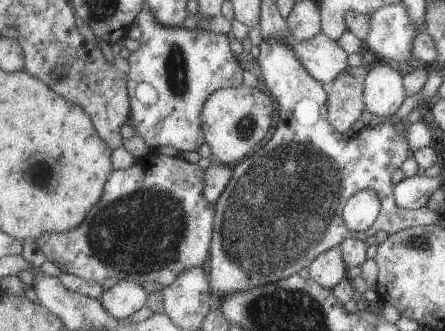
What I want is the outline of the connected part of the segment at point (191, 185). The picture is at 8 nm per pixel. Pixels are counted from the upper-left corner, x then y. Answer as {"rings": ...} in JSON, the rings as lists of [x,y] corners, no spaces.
{"rings":[[[151,151],[146,157],[142,157],[142,159],[134,162],[132,167],[113,170],[108,181],[106,181],[106,185],[104,185],[102,197],[98,199],[97,205],[94,205],[93,209],[89,211],[84,221],[80,223],[80,226],[72,229],[72,231],[66,231],[66,233],[46,233],[42,235],[40,239],[36,239],[34,243],[40,247],[40,251],[44,253],[44,257],[59,267],[62,272],[84,278],[86,281],[98,281],[102,283],[109,277],[112,277],[112,279],[119,279],[120,281],[125,279],[126,281],[141,285],[159,283],[162,287],[168,286],[170,283],[176,281],[176,277],[178,277],[184,269],[204,265],[204,261],[206,261],[208,255],[210,255],[216,208],[215,203],[208,203],[208,201],[204,199],[204,194],[202,193],[204,189],[204,177],[205,171],[201,169],[198,164],[189,163],[182,157],[168,156],[158,153],[157,151]]]}

